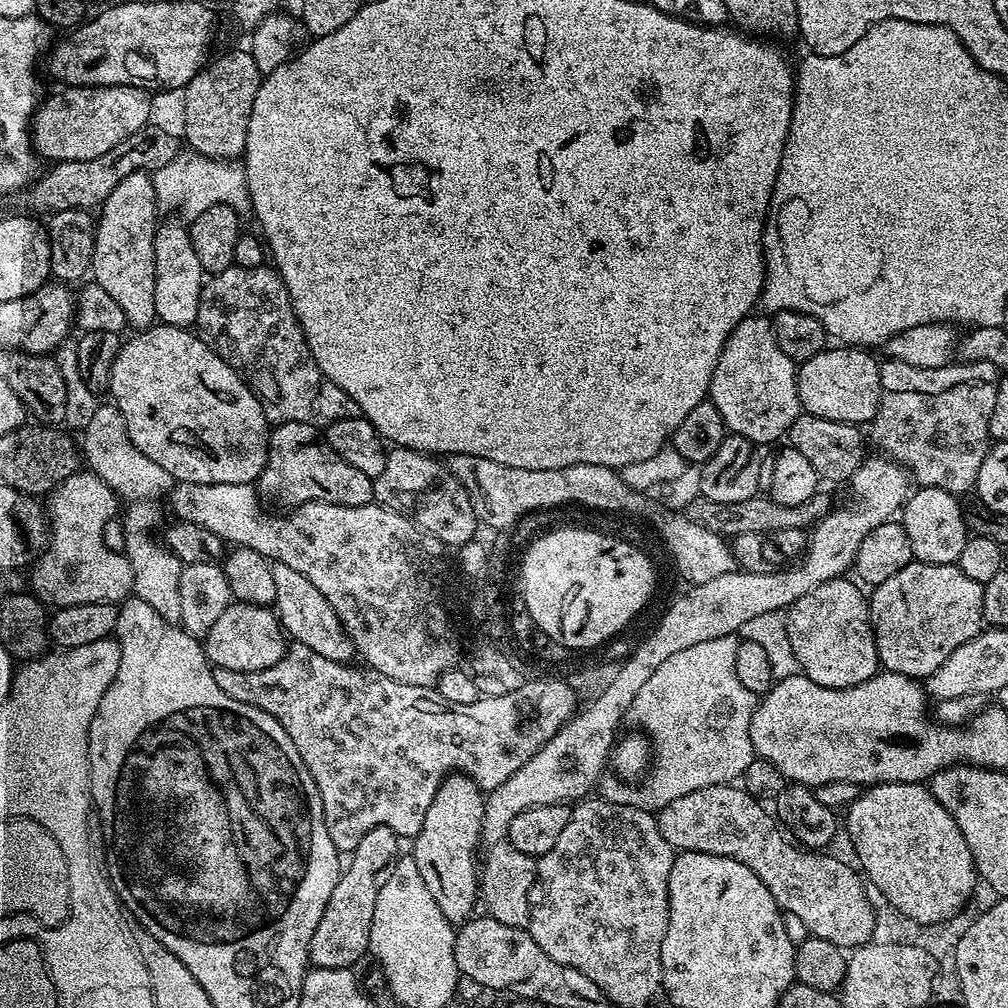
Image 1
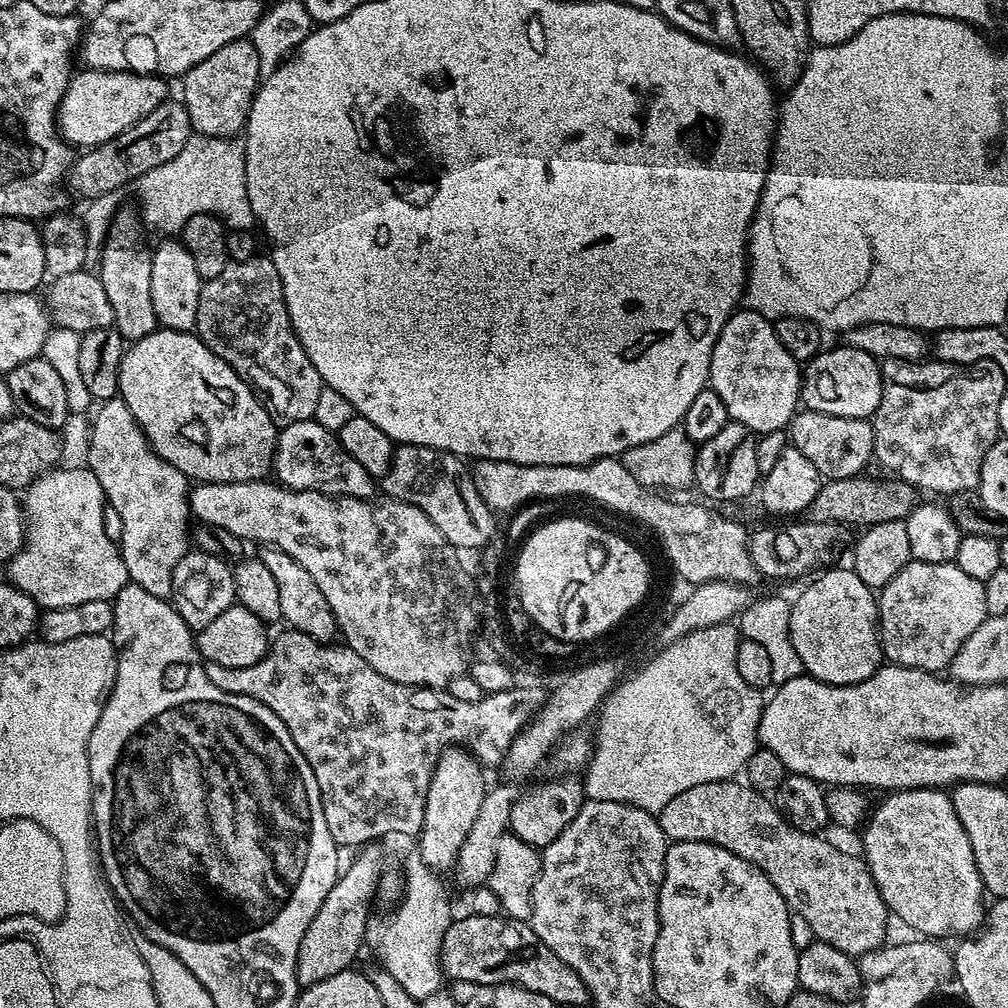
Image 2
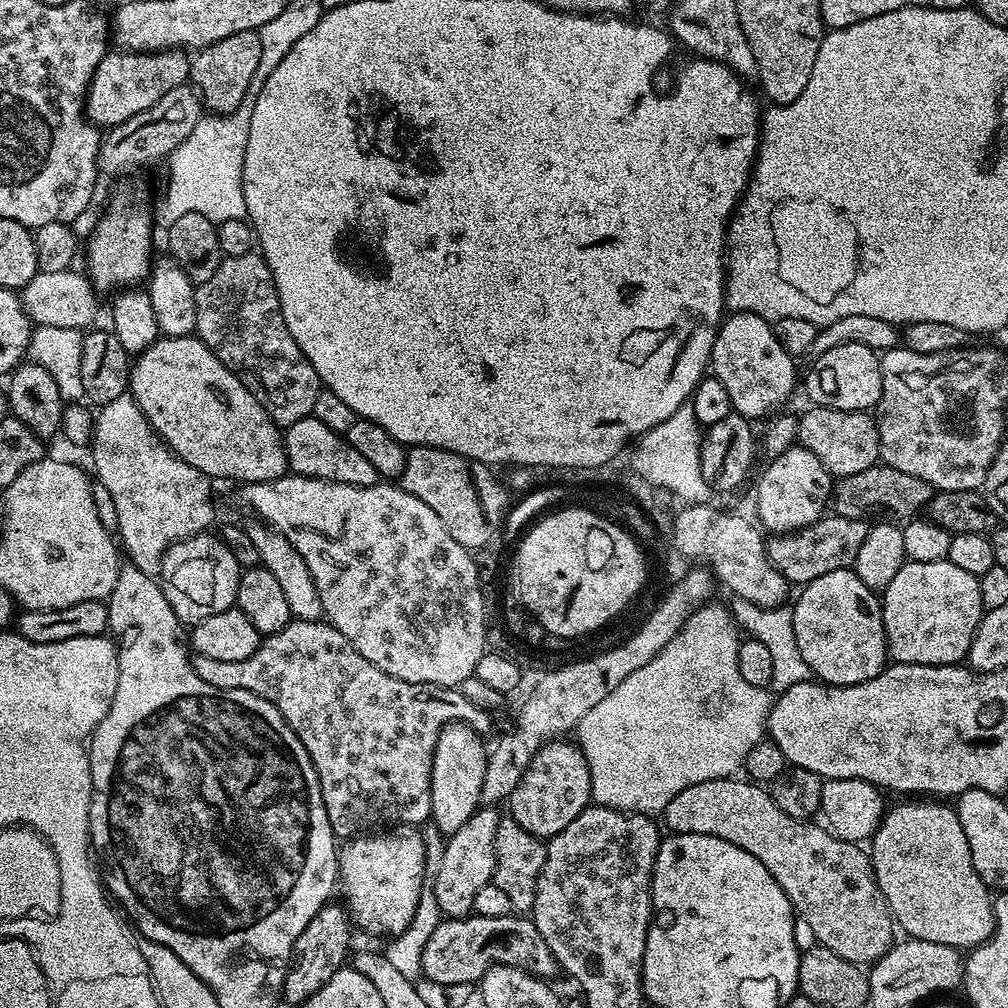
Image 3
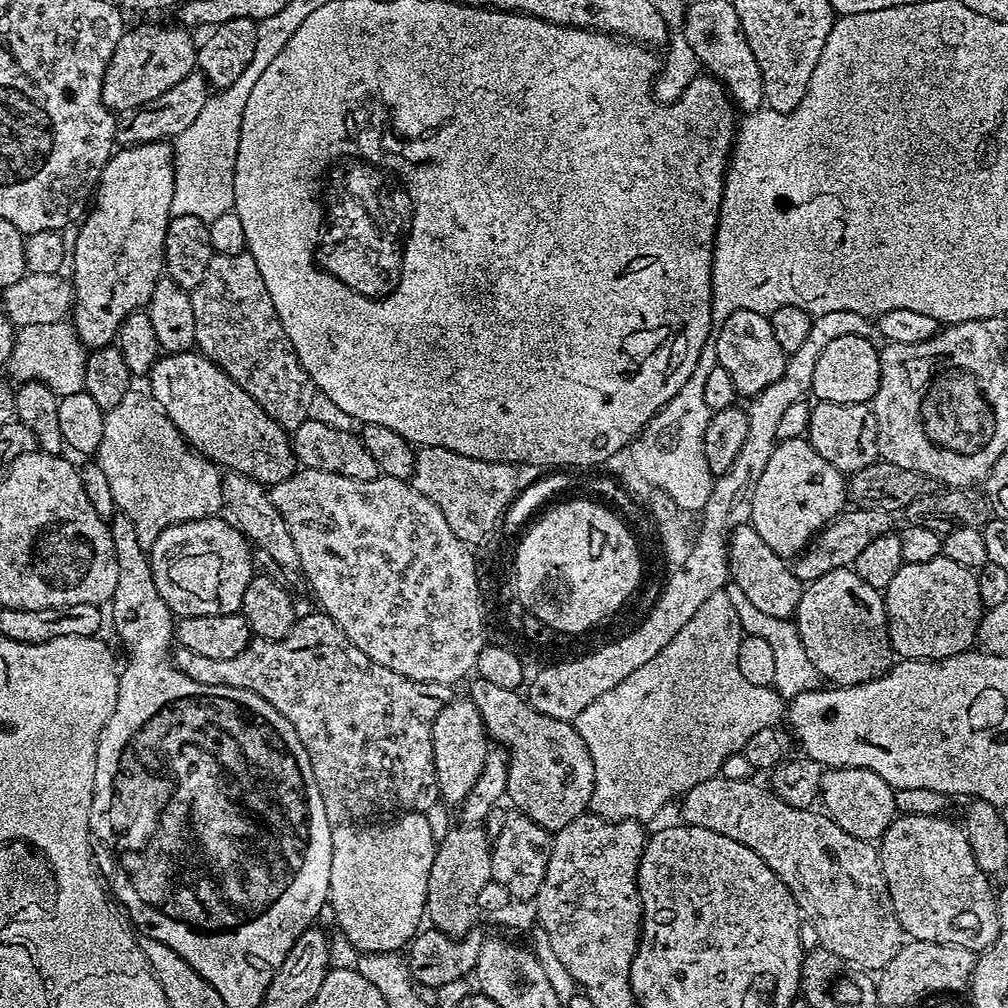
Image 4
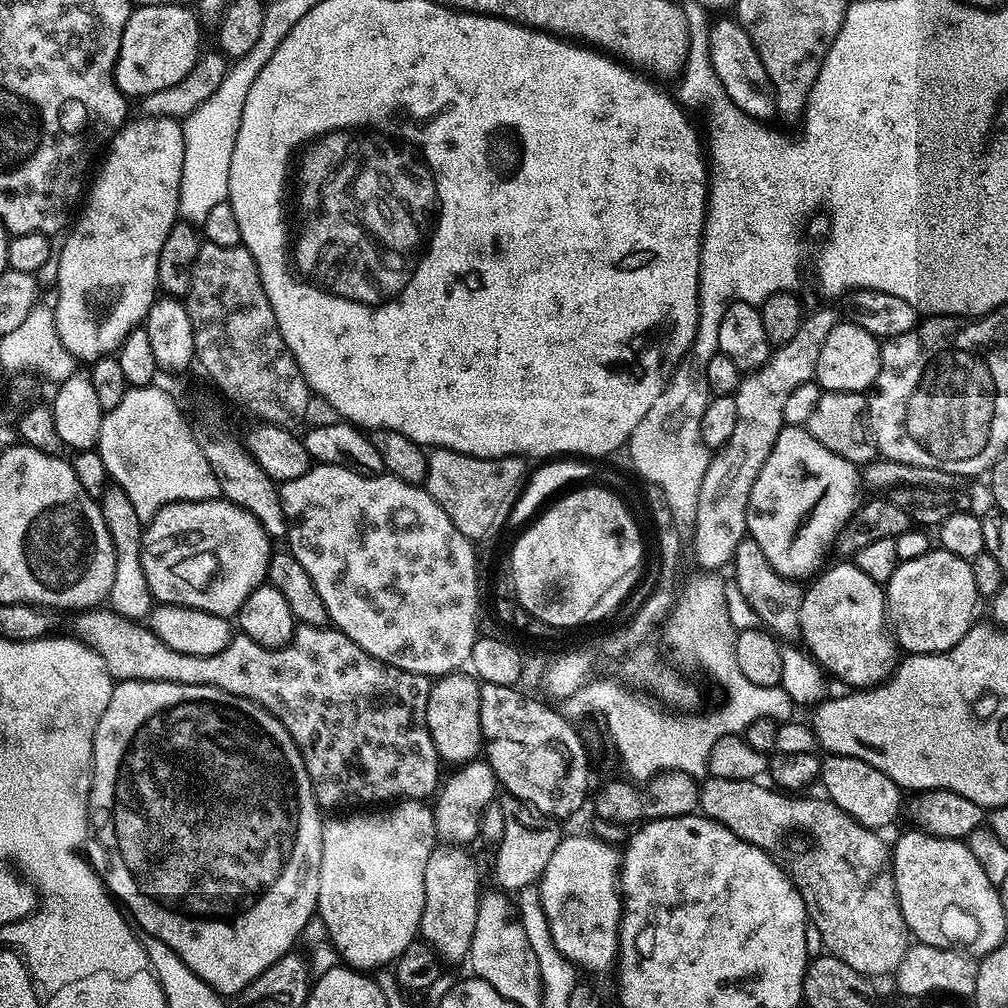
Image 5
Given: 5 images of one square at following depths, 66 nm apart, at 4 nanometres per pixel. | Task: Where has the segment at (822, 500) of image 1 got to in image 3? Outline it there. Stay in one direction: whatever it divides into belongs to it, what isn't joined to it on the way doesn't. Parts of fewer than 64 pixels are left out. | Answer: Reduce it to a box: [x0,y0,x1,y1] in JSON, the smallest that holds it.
[830,464,936,519]

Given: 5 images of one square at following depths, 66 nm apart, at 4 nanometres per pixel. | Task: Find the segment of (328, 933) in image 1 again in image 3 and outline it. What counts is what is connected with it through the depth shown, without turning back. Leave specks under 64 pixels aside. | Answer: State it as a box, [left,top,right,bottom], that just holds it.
[282,902,354,1006]

